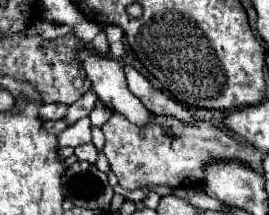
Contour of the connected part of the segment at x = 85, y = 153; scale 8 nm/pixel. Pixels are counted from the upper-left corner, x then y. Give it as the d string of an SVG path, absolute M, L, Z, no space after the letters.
M86 143L86 145L80 145L74 149L74 155L78 157L78 161L86 161L86 163L96 163L96 147L92 143Z

